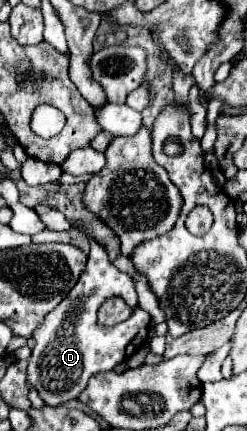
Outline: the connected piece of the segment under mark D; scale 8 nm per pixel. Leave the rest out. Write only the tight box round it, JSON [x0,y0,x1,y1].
[27,241,151,405]

